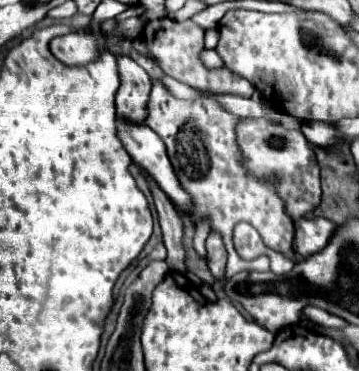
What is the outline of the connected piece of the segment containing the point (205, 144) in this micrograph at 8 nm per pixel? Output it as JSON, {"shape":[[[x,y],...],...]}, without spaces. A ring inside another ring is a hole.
{"shape":[[[152,79],[152,91],[148,99],[148,115],[146,125],[164,139],[168,149],[170,163],[180,185],[192,197],[192,211],[186,217],[196,223],[198,219],[210,219],[210,227],[214,233],[222,235],[224,247],[228,251],[228,269],[226,275],[232,277],[240,271],[268,271],[270,257],[260,255],[254,261],[242,261],[238,255],[232,255],[232,229],[238,221],[246,221],[260,233],[264,245],[272,251],[282,253],[292,263],[298,263],[294,253],[294,225],[290,217],[284,213],[284,205],[274,189],[256,177],[252,177],[242,167],[242,155],[236,145],[234,127],[240,117],[224,111],[212,99],[176,99],[170,91],[158,81]]]}

